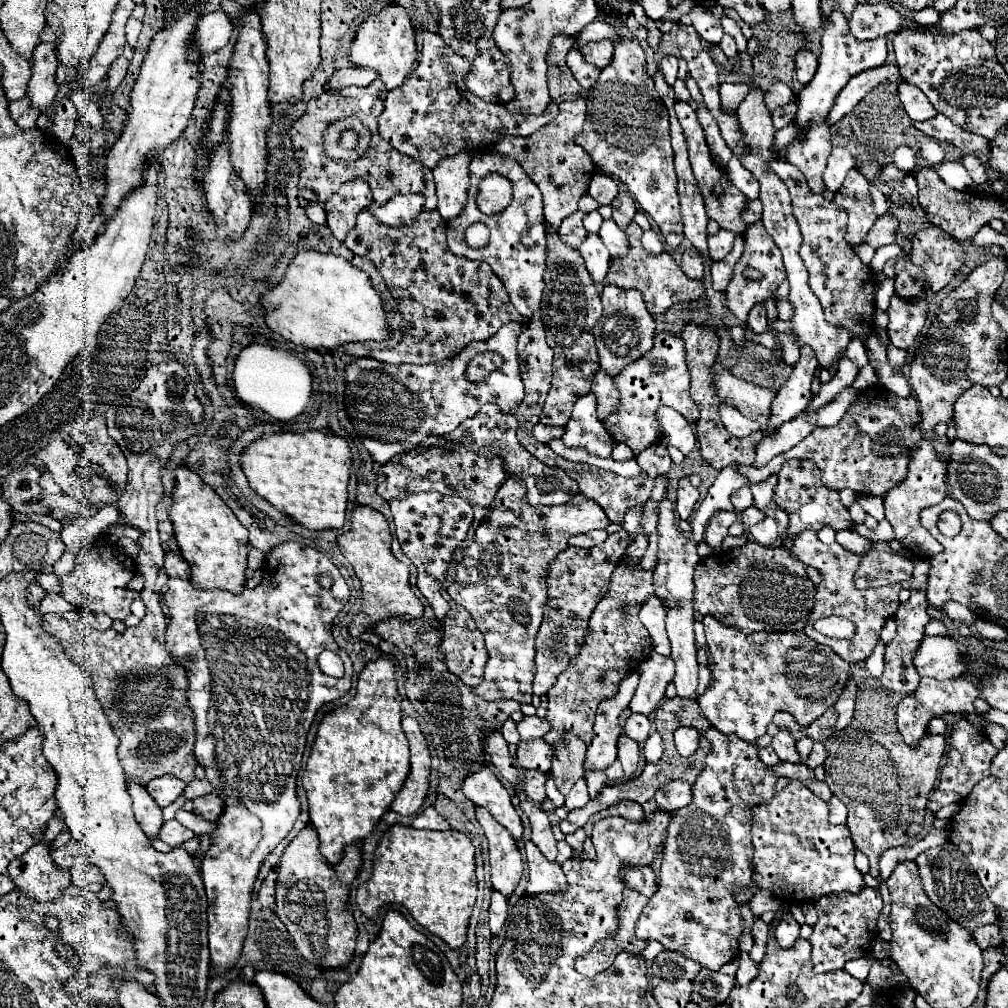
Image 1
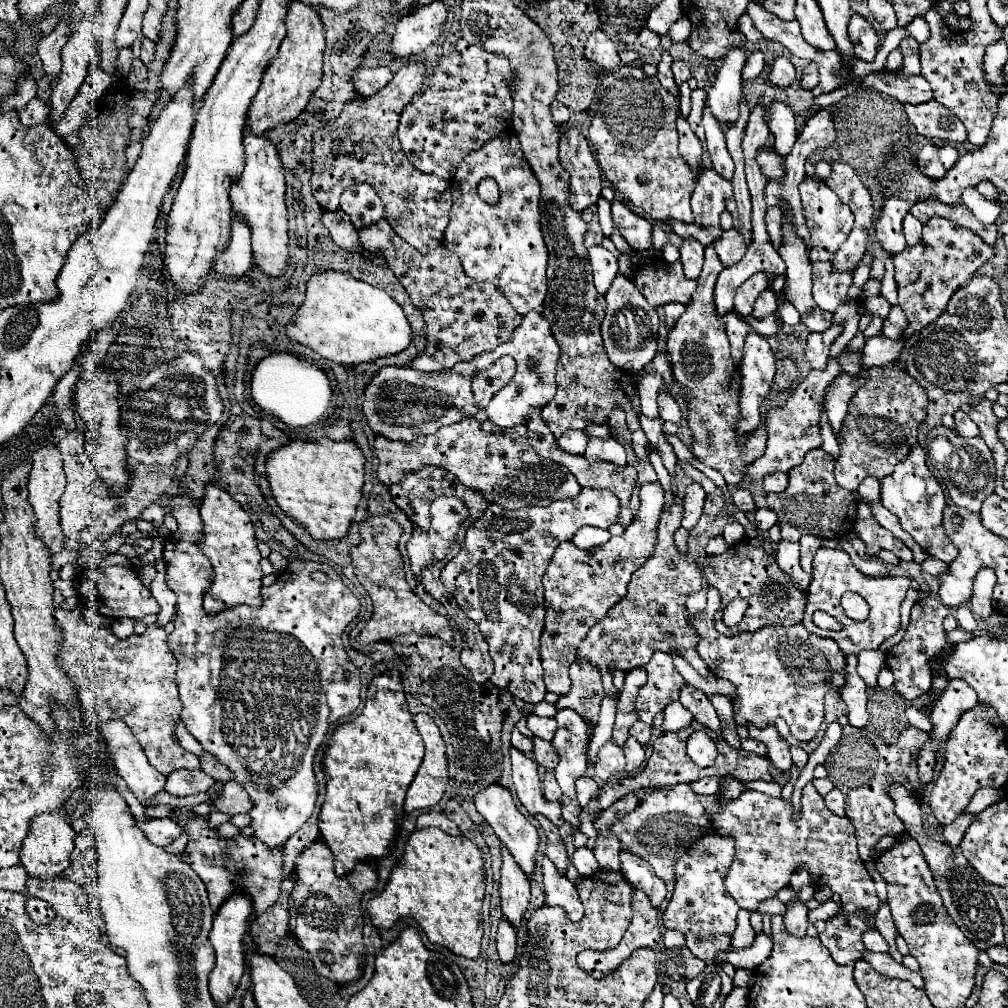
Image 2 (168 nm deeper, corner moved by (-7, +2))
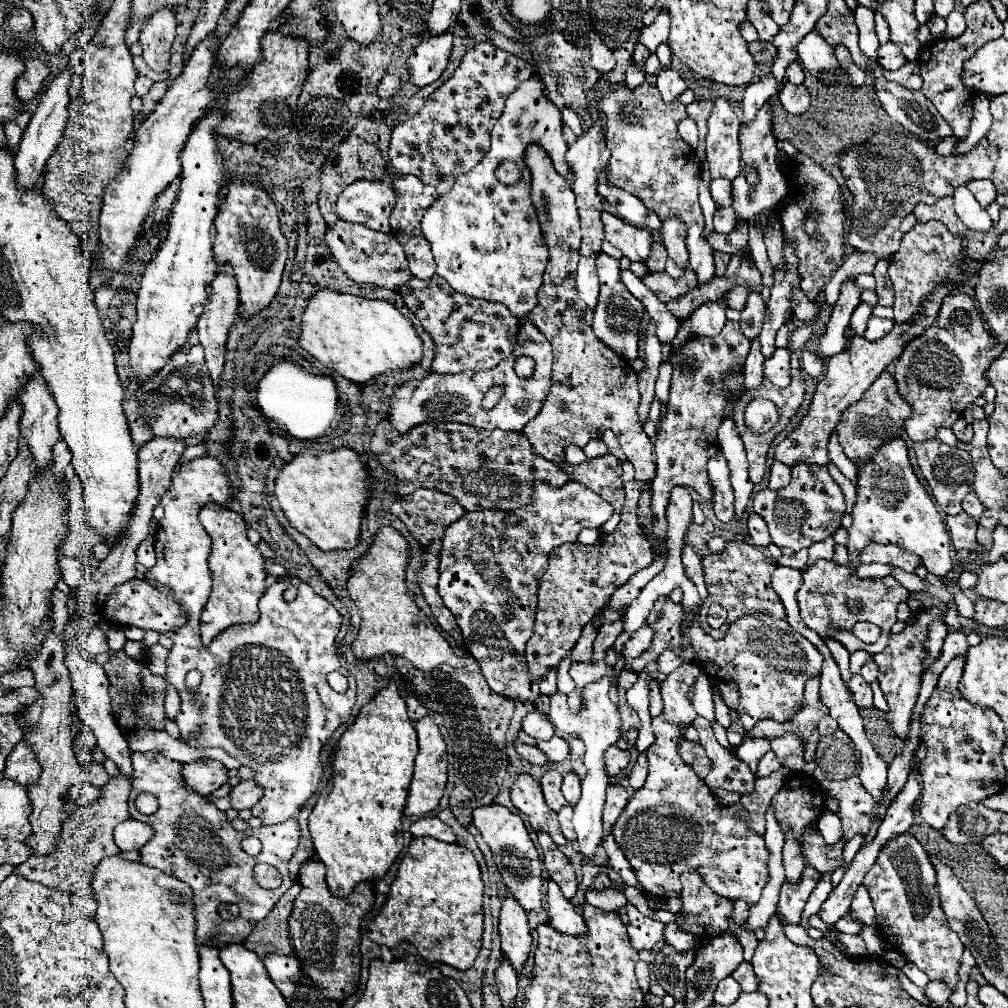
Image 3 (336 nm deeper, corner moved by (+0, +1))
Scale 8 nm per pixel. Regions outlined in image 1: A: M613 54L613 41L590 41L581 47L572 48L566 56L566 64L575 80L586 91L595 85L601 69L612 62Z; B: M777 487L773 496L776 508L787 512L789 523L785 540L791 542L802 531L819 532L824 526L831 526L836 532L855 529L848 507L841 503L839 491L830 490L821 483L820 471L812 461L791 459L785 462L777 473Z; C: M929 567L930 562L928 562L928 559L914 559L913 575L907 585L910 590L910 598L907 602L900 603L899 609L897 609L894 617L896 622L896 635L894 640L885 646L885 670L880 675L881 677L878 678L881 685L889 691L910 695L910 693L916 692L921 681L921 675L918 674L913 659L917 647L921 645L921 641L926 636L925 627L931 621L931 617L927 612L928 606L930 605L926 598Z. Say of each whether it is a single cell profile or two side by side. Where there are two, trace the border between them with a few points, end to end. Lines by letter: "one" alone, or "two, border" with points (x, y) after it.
A: two, border (578, 47), (580, 54), (600, 69)
B: one
C: one

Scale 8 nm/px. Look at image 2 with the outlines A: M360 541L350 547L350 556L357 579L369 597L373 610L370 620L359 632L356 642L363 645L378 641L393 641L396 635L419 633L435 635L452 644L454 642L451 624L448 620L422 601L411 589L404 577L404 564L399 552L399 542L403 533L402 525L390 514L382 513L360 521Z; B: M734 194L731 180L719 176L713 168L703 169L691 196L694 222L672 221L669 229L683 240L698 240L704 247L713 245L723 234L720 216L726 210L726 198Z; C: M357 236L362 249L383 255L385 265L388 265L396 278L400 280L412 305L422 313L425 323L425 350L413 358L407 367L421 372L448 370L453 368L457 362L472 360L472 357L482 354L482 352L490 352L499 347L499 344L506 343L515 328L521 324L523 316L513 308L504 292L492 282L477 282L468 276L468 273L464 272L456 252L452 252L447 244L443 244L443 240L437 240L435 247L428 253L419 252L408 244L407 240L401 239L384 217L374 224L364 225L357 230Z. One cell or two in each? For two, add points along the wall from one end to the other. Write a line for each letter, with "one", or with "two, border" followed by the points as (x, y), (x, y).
A: one
B: one
C: one

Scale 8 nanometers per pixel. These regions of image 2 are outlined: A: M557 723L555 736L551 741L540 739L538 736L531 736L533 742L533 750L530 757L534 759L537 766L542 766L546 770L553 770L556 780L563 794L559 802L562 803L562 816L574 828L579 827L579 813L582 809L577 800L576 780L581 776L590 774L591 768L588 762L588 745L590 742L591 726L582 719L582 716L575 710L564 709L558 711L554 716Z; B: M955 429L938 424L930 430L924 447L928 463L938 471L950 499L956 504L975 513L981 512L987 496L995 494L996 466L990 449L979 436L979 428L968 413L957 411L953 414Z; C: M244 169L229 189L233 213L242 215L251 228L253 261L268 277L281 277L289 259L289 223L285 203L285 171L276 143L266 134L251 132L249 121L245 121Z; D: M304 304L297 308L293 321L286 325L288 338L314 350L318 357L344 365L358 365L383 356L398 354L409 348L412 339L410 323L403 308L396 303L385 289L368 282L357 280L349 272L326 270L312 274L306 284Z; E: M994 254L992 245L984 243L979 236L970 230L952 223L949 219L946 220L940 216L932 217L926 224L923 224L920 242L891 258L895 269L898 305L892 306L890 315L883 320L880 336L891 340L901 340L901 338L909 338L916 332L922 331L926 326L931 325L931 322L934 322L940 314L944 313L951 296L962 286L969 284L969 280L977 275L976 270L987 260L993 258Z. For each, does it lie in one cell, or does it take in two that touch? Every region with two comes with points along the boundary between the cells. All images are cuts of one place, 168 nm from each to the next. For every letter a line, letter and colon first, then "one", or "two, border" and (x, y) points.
A: two, border (551, 741), (558, 756), (558, 761), (553, 769)
B: two, border (954, 430), (968, 437), (978, 435)
C: one
D: one
E: two, border (898, 304), (908, 322), (907, 328), (904, 331), (905, 337)

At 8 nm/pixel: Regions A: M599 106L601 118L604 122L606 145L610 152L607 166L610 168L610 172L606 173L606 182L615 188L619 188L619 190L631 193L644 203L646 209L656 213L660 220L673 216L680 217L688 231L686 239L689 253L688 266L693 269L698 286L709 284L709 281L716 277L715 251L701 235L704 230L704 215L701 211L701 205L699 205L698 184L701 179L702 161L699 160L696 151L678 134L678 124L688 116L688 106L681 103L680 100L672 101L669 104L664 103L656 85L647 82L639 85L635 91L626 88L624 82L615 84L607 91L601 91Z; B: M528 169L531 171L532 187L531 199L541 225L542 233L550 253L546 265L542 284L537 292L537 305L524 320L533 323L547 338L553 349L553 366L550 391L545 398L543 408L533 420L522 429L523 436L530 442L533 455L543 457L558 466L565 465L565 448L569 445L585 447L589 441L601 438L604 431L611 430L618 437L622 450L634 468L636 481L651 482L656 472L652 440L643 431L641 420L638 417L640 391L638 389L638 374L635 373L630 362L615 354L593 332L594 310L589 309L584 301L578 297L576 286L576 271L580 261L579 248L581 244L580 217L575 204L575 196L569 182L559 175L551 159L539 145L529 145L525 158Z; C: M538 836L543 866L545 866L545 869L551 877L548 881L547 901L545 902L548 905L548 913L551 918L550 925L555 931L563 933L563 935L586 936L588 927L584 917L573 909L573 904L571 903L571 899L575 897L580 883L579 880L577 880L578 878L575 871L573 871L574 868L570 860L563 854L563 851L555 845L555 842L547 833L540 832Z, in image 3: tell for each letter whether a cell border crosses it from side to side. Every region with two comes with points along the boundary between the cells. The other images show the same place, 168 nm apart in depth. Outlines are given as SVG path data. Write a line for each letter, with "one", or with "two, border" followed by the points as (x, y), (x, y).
A: one
B: one
C: two, border (550, 880), (558, 886), (562, 894), (570, 902)

